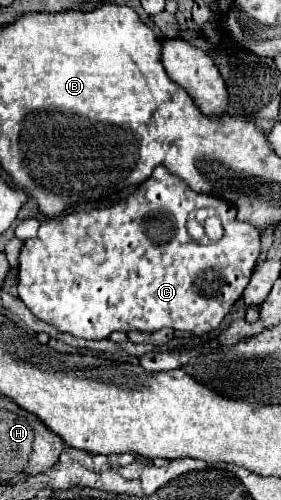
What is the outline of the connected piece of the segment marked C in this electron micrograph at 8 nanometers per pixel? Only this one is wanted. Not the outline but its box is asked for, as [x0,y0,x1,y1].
[18,167,262,339]

